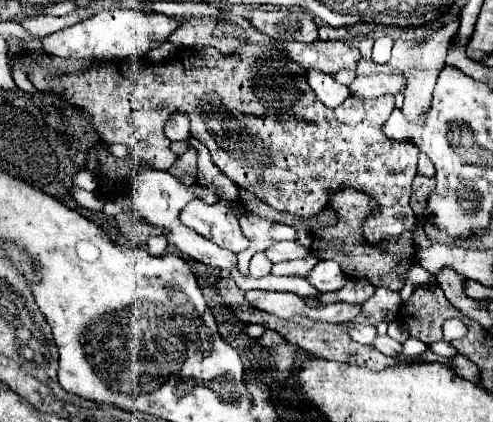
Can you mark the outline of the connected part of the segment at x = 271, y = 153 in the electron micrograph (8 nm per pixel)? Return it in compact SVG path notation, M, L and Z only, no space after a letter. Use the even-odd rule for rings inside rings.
M248 45L248 49L230 55L224 55L214 47L180 47L170 59L160 63L148 59L100 61L92 69L84 69L84 73L66 75L46 73L42 63L44 51L32 49L28 79L32 81L32 85L36 85L36 89L52 89L56 93L64 93L64 97L70 103L84 107L92 115L92 123L106 143L126 143L134 159L146 161L156 169L168 169L176 161L176 155L168 151L170 141L164 137L164 123L174 113L182 113L190 121L192 137L196 137L208 147L212 161L218 165L218 169L236 185L252 191L262 201L272 201L272 207L276 211L288 211L296 217L316 217L322 209L326 209L328 197L332 193L344 187L352 187L368 193L378 201L376 215L372 215L364 223L366 241L376 245L384 239L410 231L416 225L408 199L412 181L416 177L416 161L420 149L416 149L416 145L412 143L392 141L384 135L384 123L394 111L394 97L390 95L384 95L380 99L350 95L337 108L324 107L322 101L318 101L312 87L308 85L304 69L300 65L288 61L288 57L280 53L280 49L260 49L260 45Z

